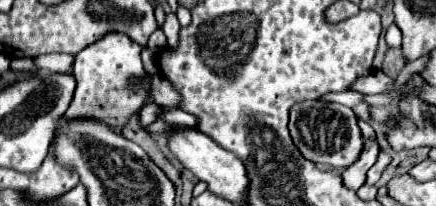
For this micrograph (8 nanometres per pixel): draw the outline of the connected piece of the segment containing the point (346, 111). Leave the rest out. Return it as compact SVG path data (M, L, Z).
M304 100L292 106L290 112L290 134L300 152L316 162L316 164L328 164L334 168L340 166L350 166L360 150L362 150L362 134L356 124L356 114L352 108L334 104L334 102L324 102L324 100Z

